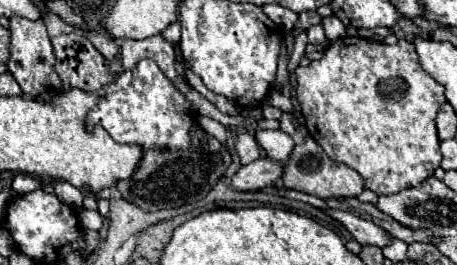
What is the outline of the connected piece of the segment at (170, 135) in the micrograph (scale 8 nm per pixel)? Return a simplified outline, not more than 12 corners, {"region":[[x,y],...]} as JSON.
{"region":[[153,60],[87,114],[117,142],[189,148],[187,100]]}

